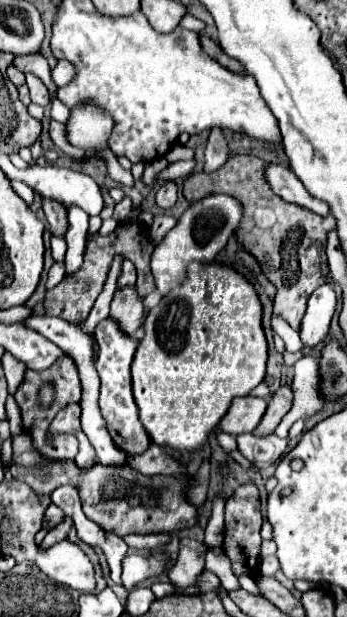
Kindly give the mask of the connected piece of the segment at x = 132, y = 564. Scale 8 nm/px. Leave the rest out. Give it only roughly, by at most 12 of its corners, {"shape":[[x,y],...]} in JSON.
{"shape":[[162,552],[126,556],[124,588],[164,574],[168,558]]}

